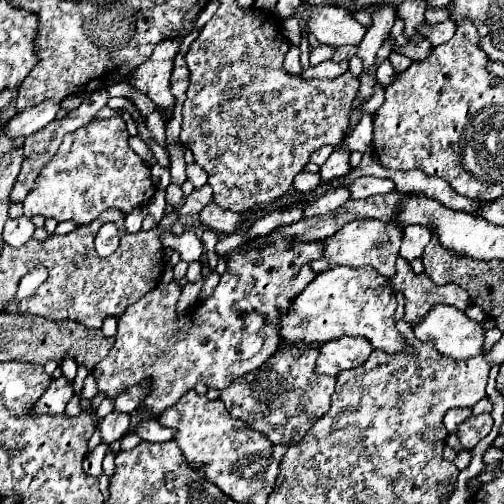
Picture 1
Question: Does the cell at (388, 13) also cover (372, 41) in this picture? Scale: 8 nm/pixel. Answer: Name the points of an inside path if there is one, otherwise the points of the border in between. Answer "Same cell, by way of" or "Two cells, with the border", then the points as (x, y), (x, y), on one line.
Same cell, by way of (380, 27)

